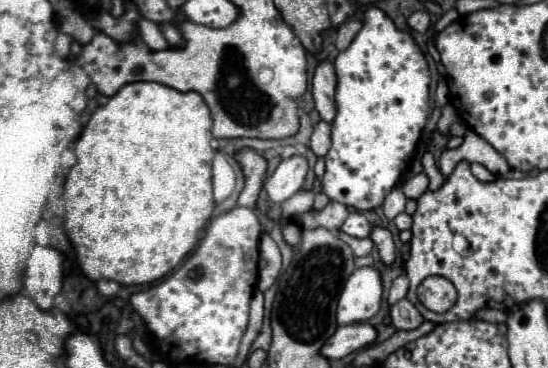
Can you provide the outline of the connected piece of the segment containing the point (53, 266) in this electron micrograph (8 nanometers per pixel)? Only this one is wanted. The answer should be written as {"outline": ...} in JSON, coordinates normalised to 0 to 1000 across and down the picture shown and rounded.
{"outline":[[[64,668],[42,734],[42,799],[60,810],[75,842],[97,832],[115,777],[115,685],[93,668]]]}

